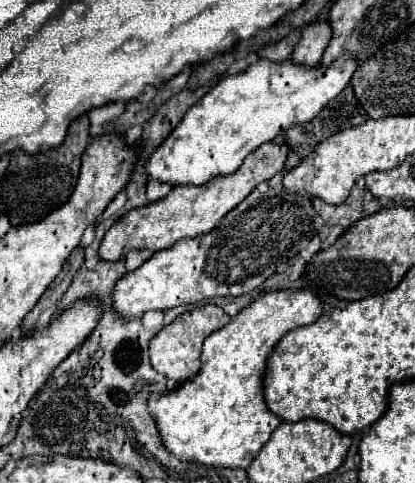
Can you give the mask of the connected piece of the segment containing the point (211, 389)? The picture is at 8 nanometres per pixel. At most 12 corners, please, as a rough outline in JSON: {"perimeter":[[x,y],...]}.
{"perimeter":[[311,289],[263,293],[201,371],[149,409],[181,461],[249,467],[281,417],[267,359],[315,323]]}

